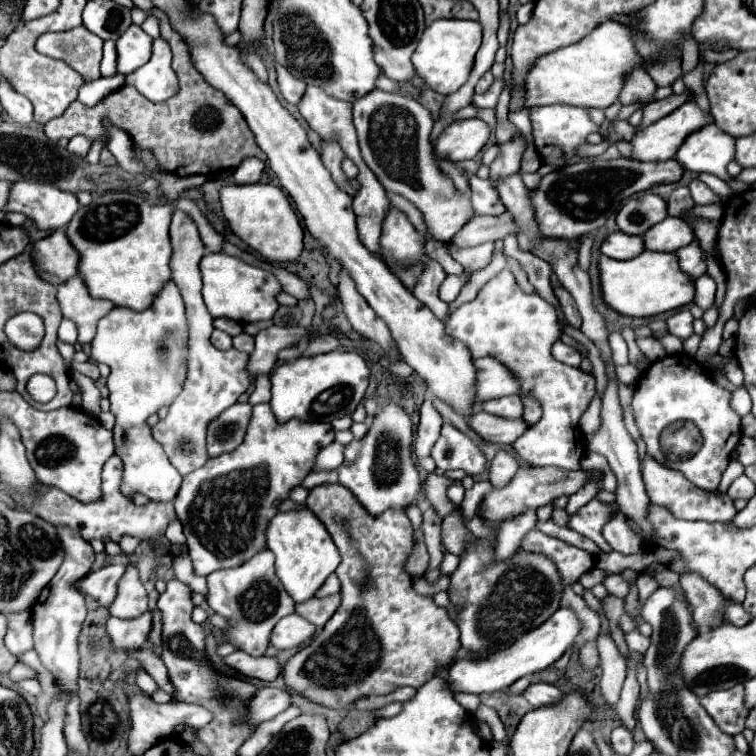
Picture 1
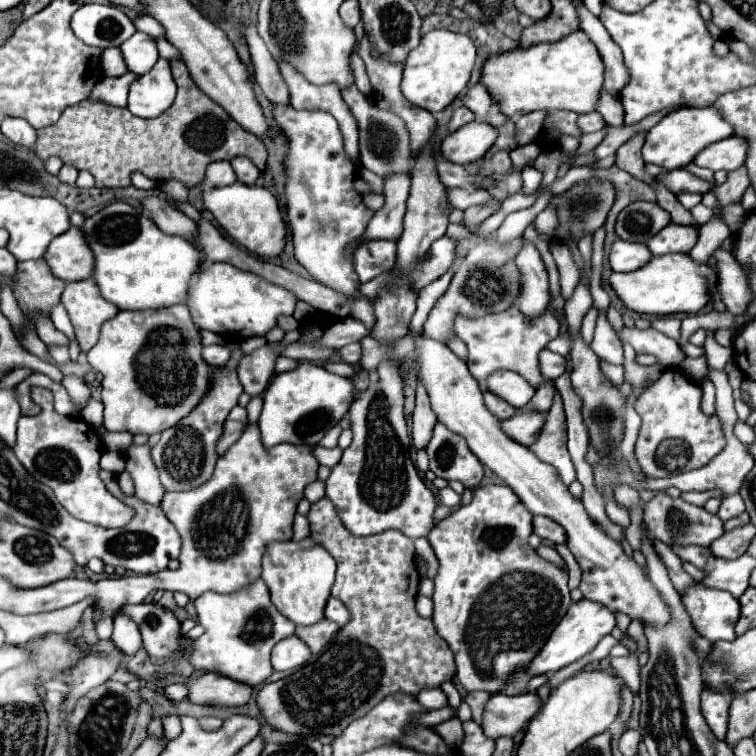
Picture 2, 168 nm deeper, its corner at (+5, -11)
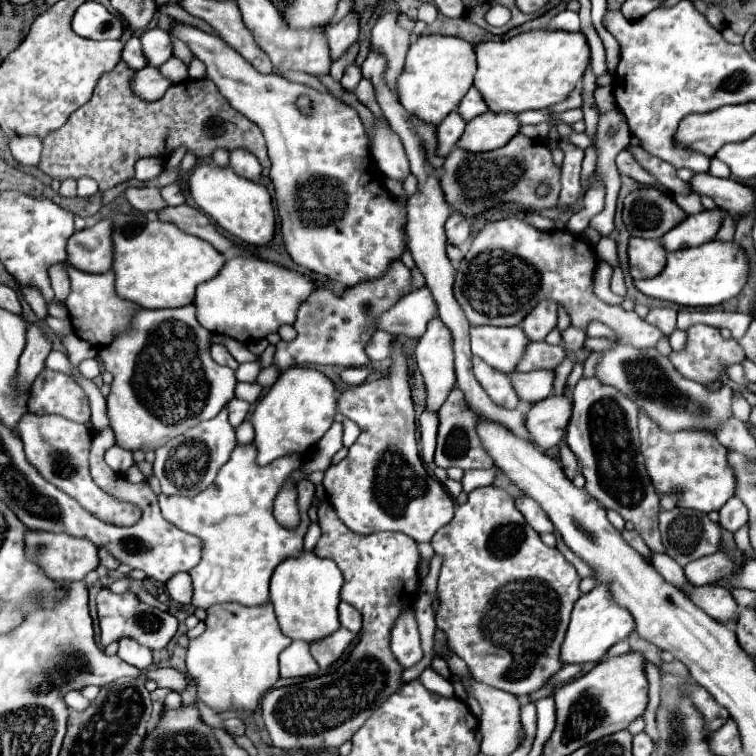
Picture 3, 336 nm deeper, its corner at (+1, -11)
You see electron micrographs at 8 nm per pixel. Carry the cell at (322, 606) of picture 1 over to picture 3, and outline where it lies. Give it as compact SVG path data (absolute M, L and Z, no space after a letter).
M342 627L340 631L336 631L336 635L330 635L328 639L320 639L320 643L312 643L310 653L316 659L316 663L326 671L334 661L338 661L344 655L344 651L354 639L356 635Z

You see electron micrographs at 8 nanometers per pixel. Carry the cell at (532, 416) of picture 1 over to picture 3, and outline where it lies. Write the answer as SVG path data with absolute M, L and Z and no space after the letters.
M566 357L566 359L564 359L558 367L556 367L556 383L554 383L554 393L562 393L562 389L564 389L564 381L566 381L566 377L570 375L572 367L574 367L574 361L572 361L570 357Z

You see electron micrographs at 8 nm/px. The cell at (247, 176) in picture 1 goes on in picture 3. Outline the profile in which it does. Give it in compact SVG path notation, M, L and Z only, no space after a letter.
M234 149L230 153L230 167L234 169L236 175L240 175L244 179L250 179L250 181L258 181L260 173L262 173L262 167L260 167L258 159L246 149Z

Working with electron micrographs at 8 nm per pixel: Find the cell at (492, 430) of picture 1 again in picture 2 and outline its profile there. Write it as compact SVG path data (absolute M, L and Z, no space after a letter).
M526 411L526 413L516 413L512 419L506 419L500 423L502 431L514 439L516 443L522 445L532 445L538 437L538 431L544 423L544 413L538 411Z

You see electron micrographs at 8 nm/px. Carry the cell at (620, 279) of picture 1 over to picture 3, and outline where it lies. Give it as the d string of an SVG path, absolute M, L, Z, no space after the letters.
M714 239L700 247L688 247L668 253L668 263L660 275L634 283L648 297L672 301L684 307L704 307L718 305L736 297L748 281L748 267L750 261L746 253L734 241Z

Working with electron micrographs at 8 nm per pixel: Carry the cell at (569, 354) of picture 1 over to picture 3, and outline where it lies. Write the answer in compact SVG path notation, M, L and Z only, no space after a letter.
M530 341L522 359L516 365L516 371L534 371L534 369L556 369L556 365L564 359L564 351L560 345L548 345L544 341Z

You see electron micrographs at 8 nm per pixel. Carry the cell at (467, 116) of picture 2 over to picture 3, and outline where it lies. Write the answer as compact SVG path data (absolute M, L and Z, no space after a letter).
M452 111L438 127L436 127L436 139L438 139L438 147L436 147L436 155L438 157L446 157L458 143L458 139L464 133L464 121L456 115L456 111Z

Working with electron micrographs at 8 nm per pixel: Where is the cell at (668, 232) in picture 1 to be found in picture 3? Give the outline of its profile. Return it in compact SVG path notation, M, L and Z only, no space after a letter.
M718 207L690 215L688 219L684 219L684 223L680 223L680 227L674 227L668 235L664 235L662 245L668 251L678 251L708 243L716 237L720 225L724 223L724 215L726 213Z

